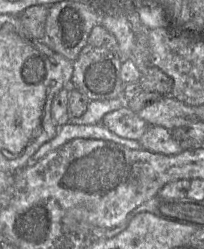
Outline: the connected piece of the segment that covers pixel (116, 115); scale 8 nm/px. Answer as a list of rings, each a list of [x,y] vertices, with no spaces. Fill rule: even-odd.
[[[126,105],[105,114],[102,124],[116,135],[139,140],[149,127],[148,123]]]

